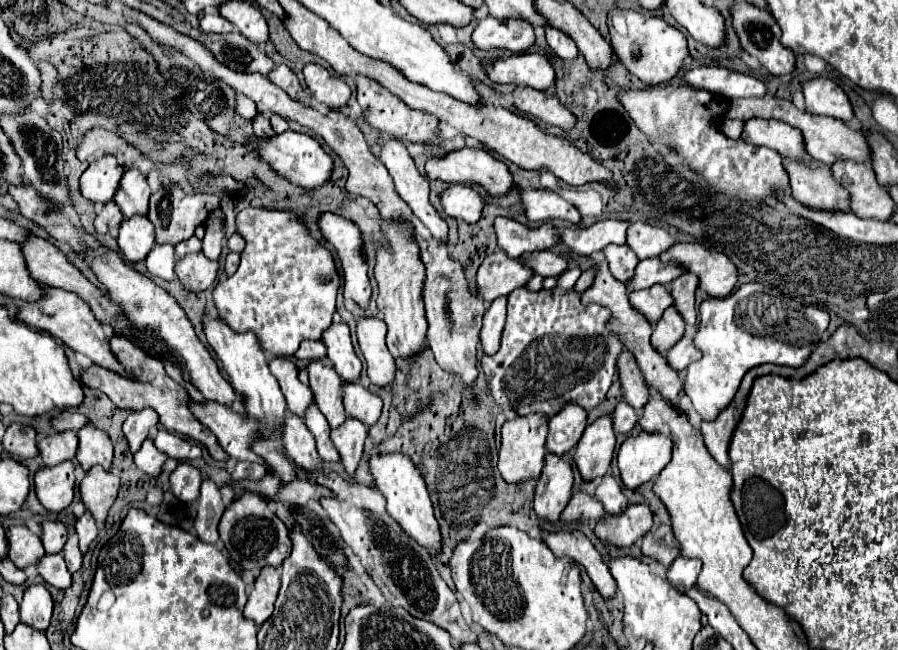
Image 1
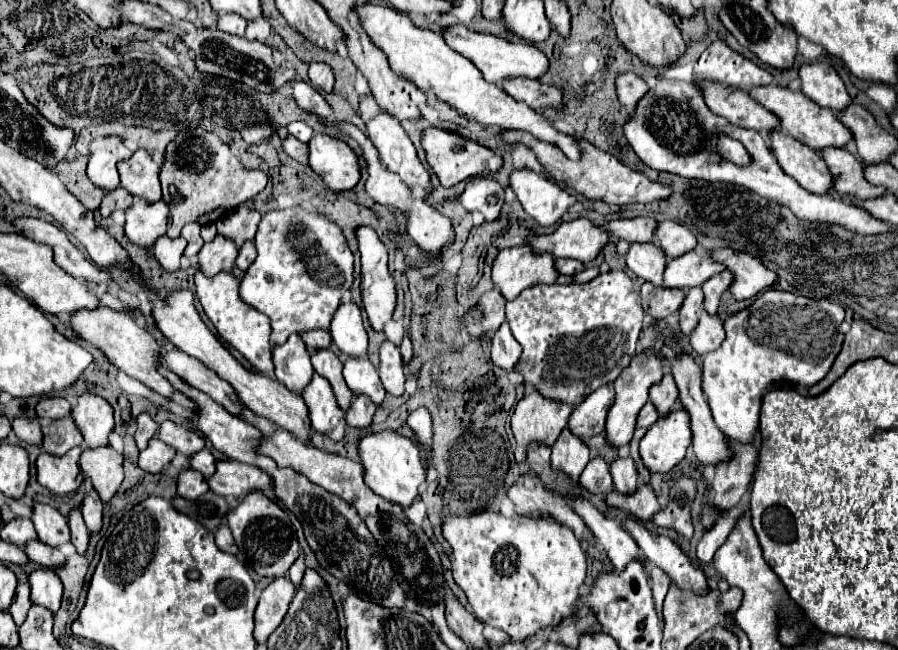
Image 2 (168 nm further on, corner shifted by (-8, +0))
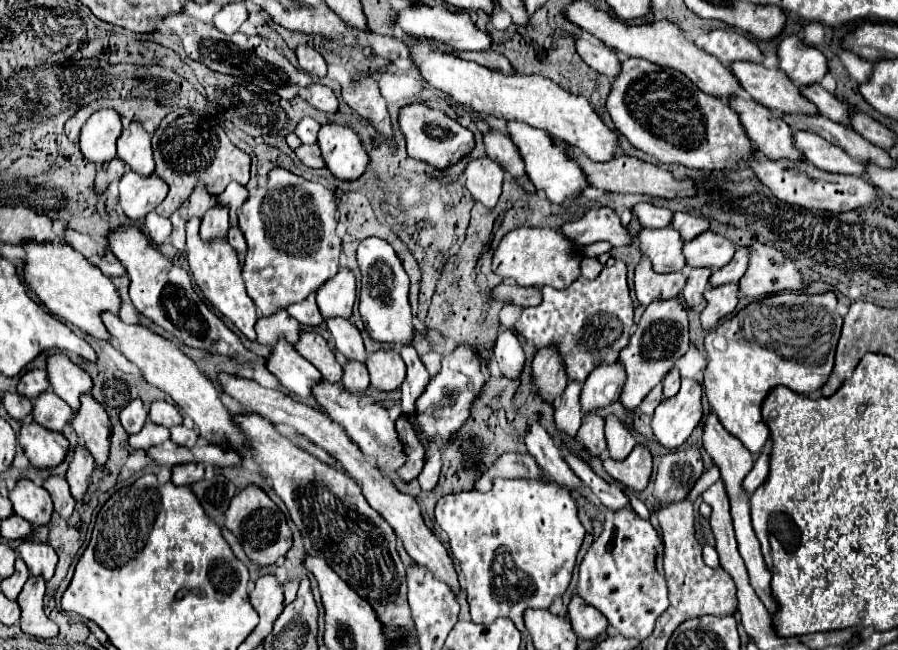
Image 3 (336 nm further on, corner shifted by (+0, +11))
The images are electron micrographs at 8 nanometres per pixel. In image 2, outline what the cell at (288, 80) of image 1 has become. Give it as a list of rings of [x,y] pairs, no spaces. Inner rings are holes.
[[[295,80],[295,82],[291,82],[291,86],[293,86],[293,98],[297,100],[301,110],[311,112],[319,118],[329,118],[333,114],[327,100],[313,86],[305,84],[303,80]]]

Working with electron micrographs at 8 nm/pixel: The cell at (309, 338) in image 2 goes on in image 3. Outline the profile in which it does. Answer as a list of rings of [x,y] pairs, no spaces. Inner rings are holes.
[[[307,297],[305,301],[301,301],[301,303],[297,303],[297,305],[291,305],[289,309],[287,309],[287,313],[291,315],[291,317],[295,317],[301,325],[305,325],[305,327],[317,327],[317,325],[321,325],[321,321],[323,321],[323,317],[321,317],[321,313],[319,313],[319,309],[317,309],[317,303],[315,303],[315,297]]]

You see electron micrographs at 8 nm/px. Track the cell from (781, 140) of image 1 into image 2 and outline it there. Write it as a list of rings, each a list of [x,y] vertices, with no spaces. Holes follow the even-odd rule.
[[[705,84],[705,104],[711,112],[727,118],[731,124],[753,128],[761,134],[769,134],[779,126],[777,116],[761,108],[747,92],[729,92],[725,84]]]

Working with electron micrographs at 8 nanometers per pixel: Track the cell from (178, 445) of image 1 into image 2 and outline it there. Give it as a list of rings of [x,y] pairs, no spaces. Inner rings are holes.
[[[165,420],[165,422],[159,426],[157,436],[159,436],[159,440],[163,440],[165,444],[173,446],[177,452],[183,452],[185,456],[191,456],[191,454],[195,454],[197,450],[201,450],[201,448],[205,446],[205,440],[203,440],[197,432],[185,428],[183,424],[171,422],[171,420]]]

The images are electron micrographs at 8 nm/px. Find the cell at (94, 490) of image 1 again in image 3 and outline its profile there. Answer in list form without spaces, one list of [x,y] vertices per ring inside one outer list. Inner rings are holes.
[[[81,397],[81,409],[73,415],[71,425],[77,431],[79,445],[93,455],[95,465],[105,465],[111,437],[111,421],[105,409],[93,397]]]

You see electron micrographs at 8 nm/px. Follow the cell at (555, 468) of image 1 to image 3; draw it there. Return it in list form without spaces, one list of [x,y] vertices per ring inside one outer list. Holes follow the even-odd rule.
[[[569,383],[561,395],[559,407],[555,409],[555,427],[567,437],[575,437],[581,427],[581,405],[579,405],[581,383]]]

